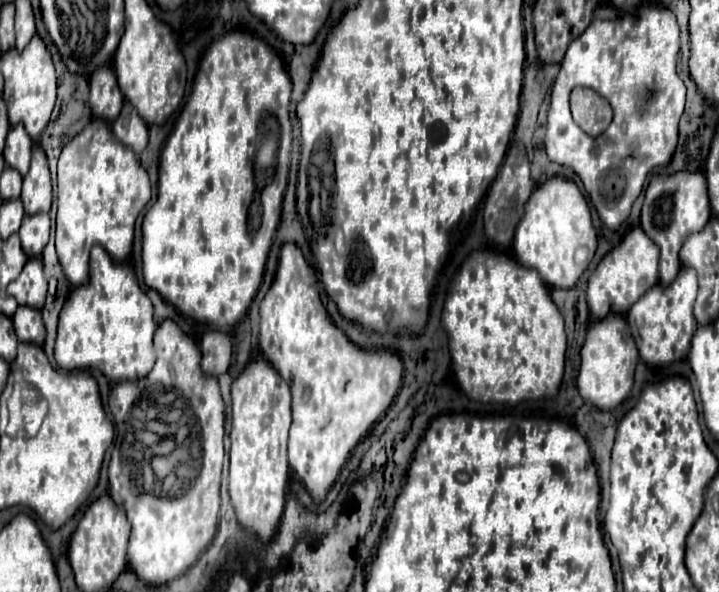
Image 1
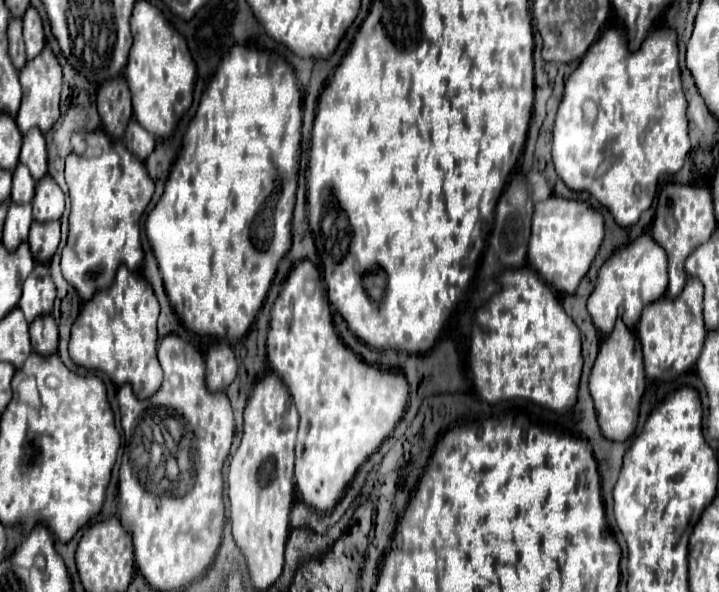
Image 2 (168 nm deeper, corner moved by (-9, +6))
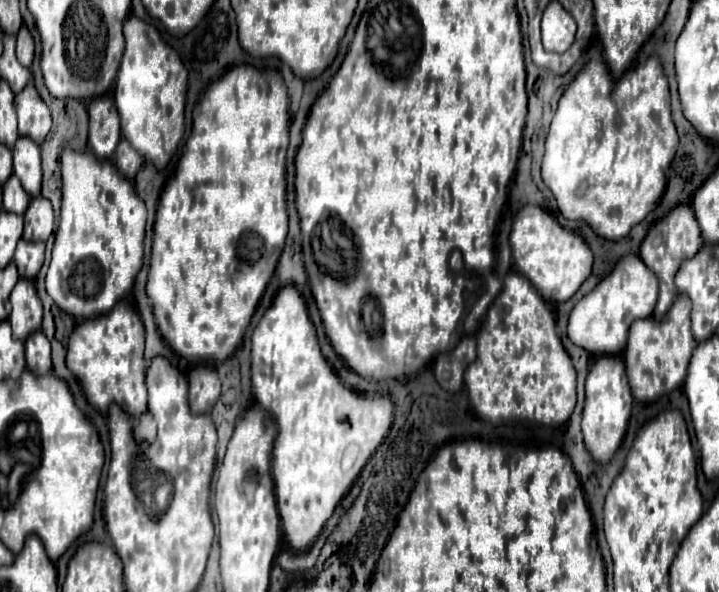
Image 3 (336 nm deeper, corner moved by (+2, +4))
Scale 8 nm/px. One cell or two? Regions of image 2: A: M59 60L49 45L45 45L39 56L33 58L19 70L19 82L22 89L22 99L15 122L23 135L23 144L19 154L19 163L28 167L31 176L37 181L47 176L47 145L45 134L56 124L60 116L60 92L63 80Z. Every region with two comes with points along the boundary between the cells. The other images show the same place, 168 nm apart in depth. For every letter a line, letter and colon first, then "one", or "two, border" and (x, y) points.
A: two, border (23, 135), (32, 127), (35, 127), (44, 135)

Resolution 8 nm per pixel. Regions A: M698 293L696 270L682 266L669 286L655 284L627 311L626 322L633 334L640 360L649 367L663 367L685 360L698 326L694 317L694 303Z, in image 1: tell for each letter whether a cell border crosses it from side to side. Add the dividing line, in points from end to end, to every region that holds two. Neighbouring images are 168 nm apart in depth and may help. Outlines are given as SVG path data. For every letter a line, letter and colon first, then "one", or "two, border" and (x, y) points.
A: one

